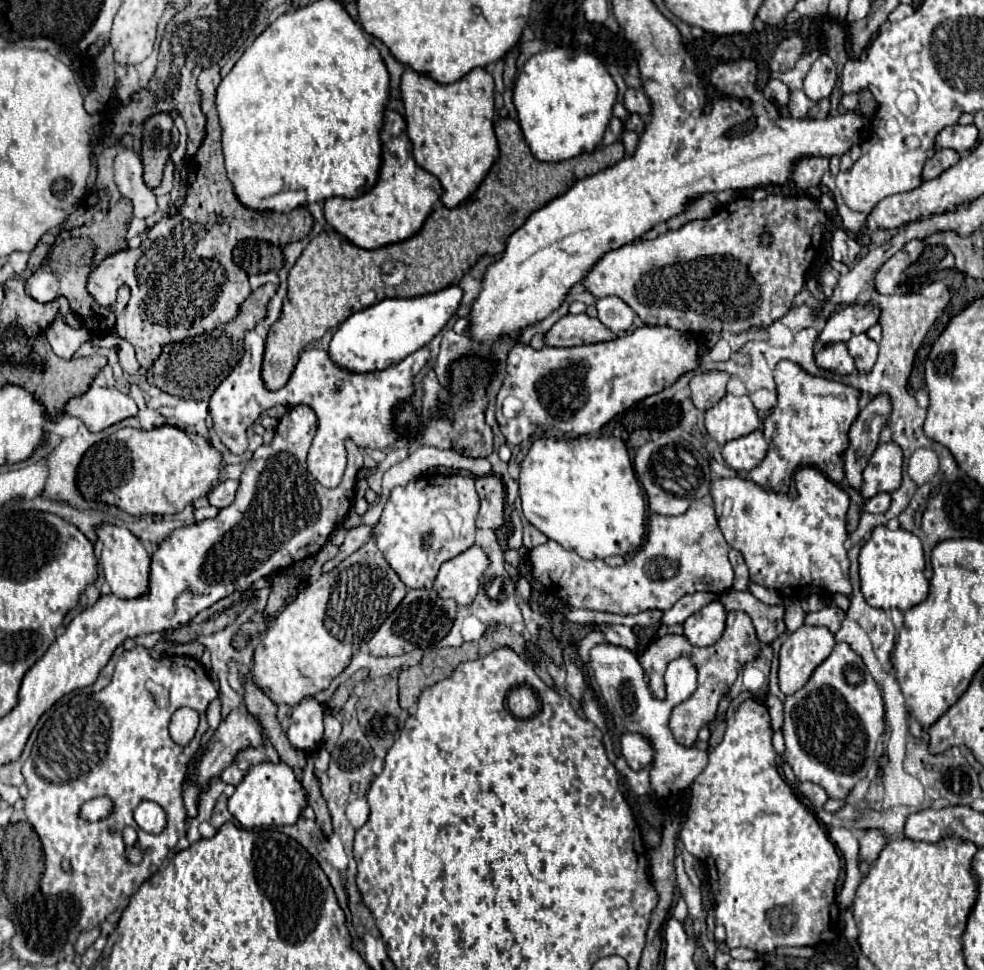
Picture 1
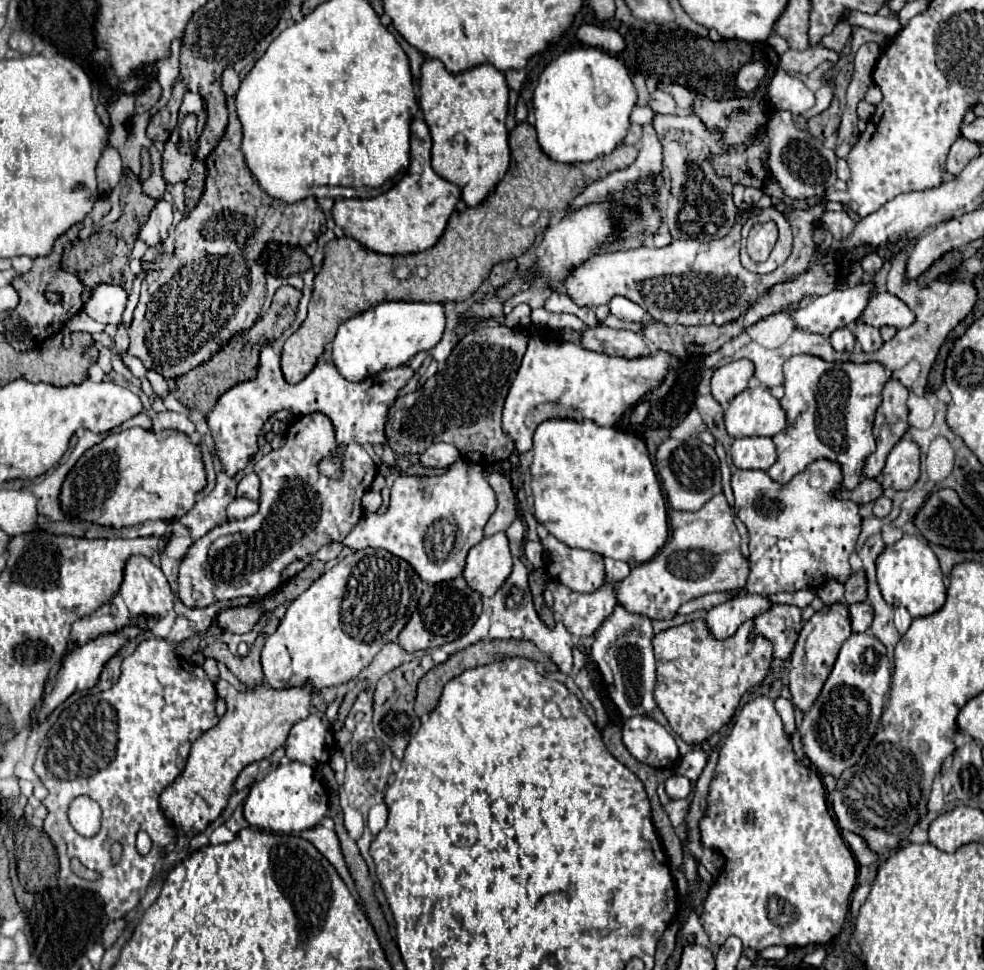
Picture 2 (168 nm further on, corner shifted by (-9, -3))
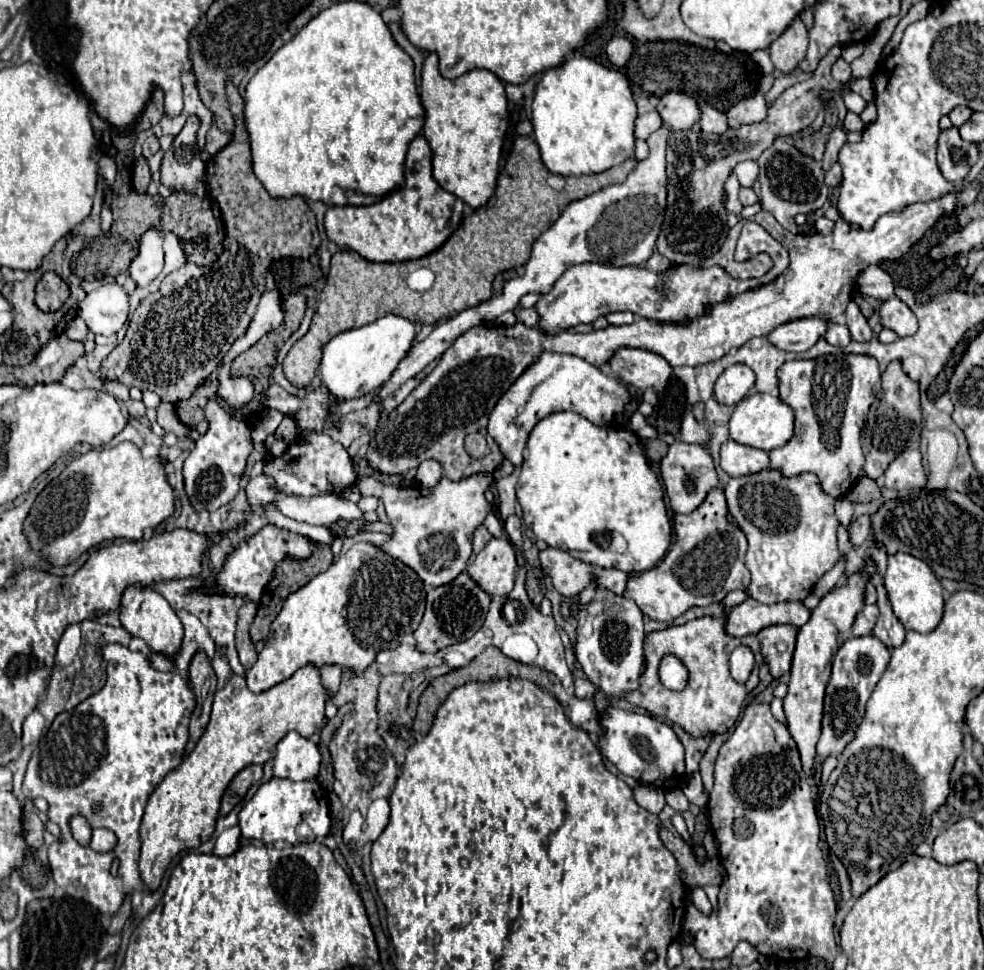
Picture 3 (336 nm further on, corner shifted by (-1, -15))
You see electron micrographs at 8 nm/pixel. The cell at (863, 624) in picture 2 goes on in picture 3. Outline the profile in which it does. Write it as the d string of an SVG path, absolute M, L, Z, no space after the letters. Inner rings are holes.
M872 604L872 606L866 606L858 616L856 616L856 622L854 622L854 636L866 636L866 634L872 634L872 628L878 620L878 606Z

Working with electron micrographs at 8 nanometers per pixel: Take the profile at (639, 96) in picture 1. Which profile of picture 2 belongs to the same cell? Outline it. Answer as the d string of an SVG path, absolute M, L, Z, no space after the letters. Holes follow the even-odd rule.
M656 90L656 92L650 94L648 106L650 106L652 112L656 112L656 114L674 114L674 112L676 112L676 104L674 104L672 96L670 96L670 94L664 94L664 92L660 92L660 90Z

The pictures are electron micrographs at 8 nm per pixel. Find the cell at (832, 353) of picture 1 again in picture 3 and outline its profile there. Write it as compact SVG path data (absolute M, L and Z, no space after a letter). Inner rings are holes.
M830 322L828 324L828 330L826 330L826 336L824 336L830 344L834 346L846 346L850 344L850 332L848 332L848 326L846 324L836 324L836 322Z

